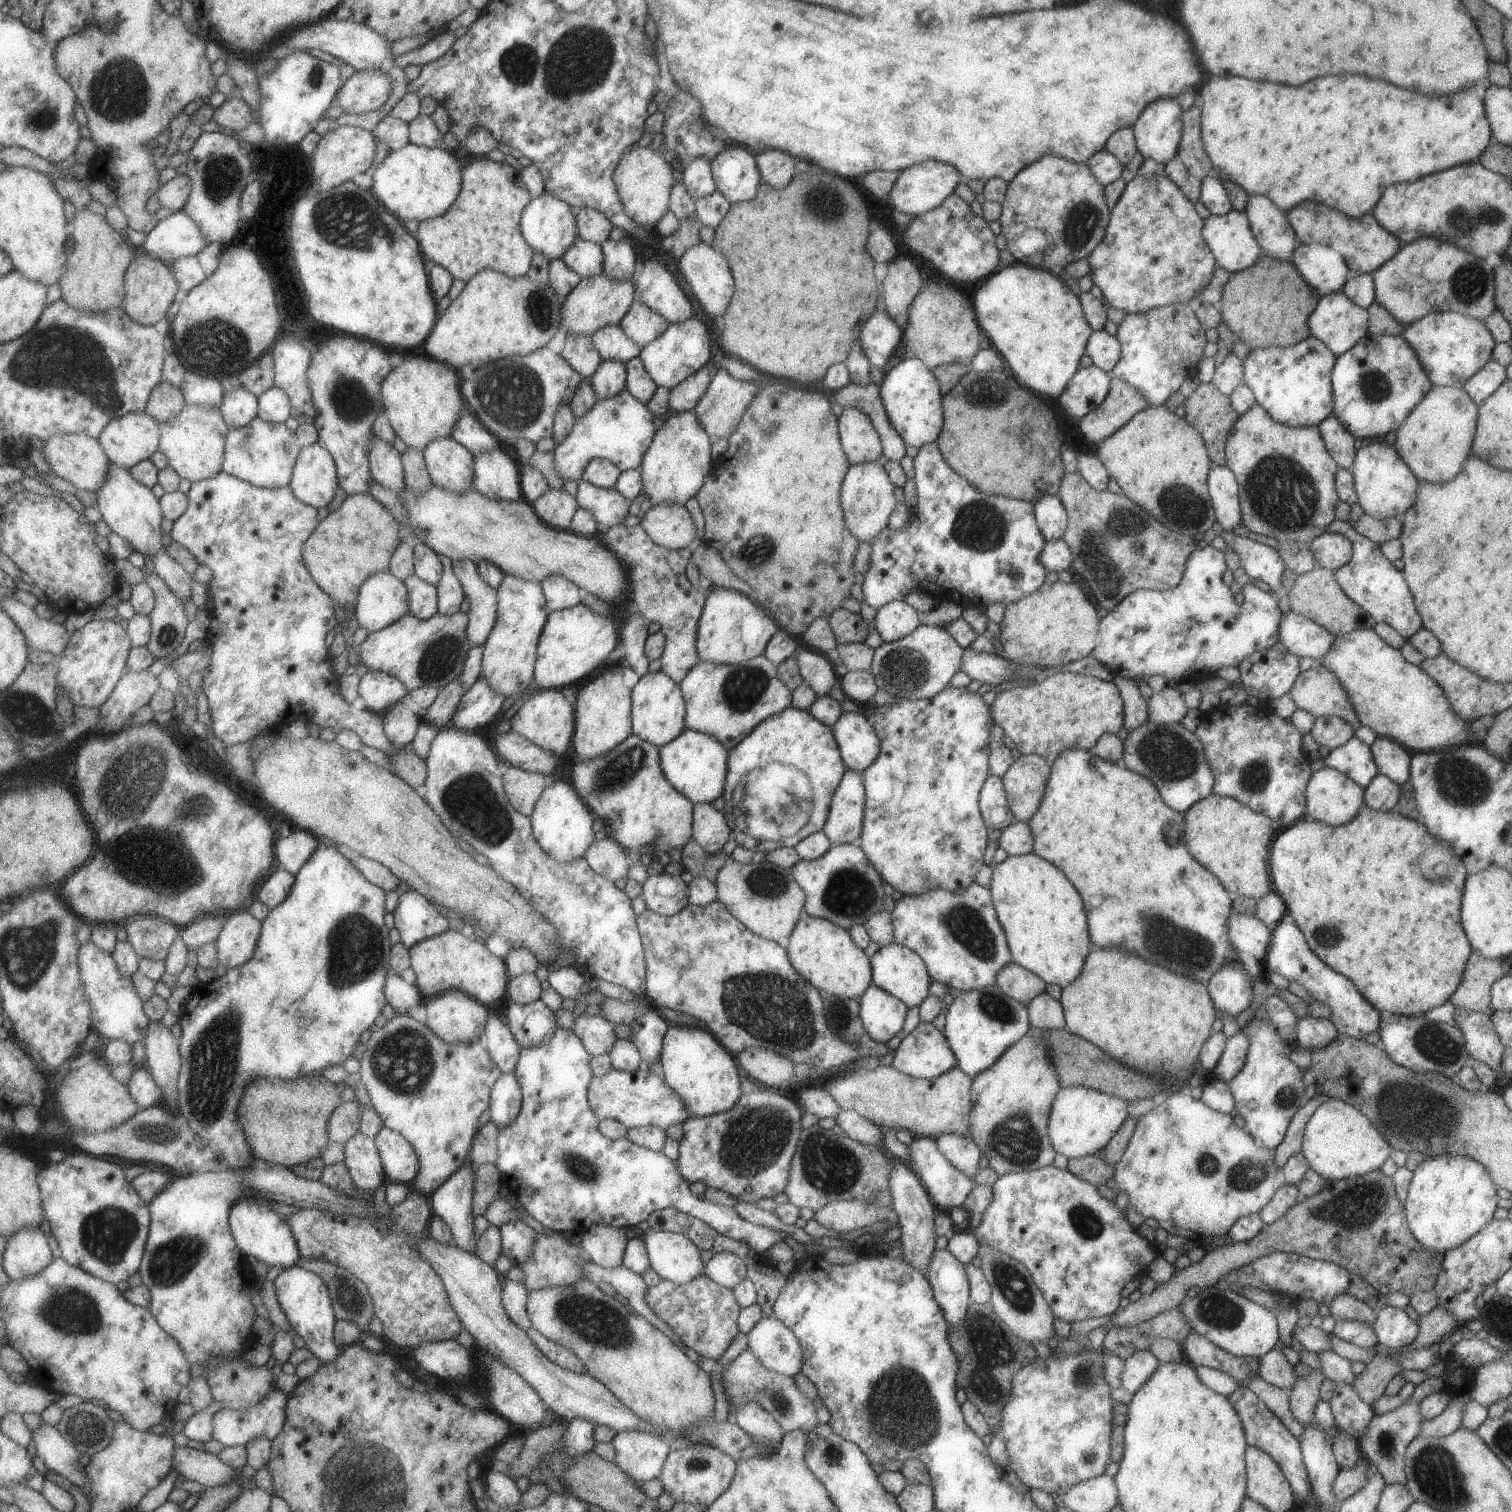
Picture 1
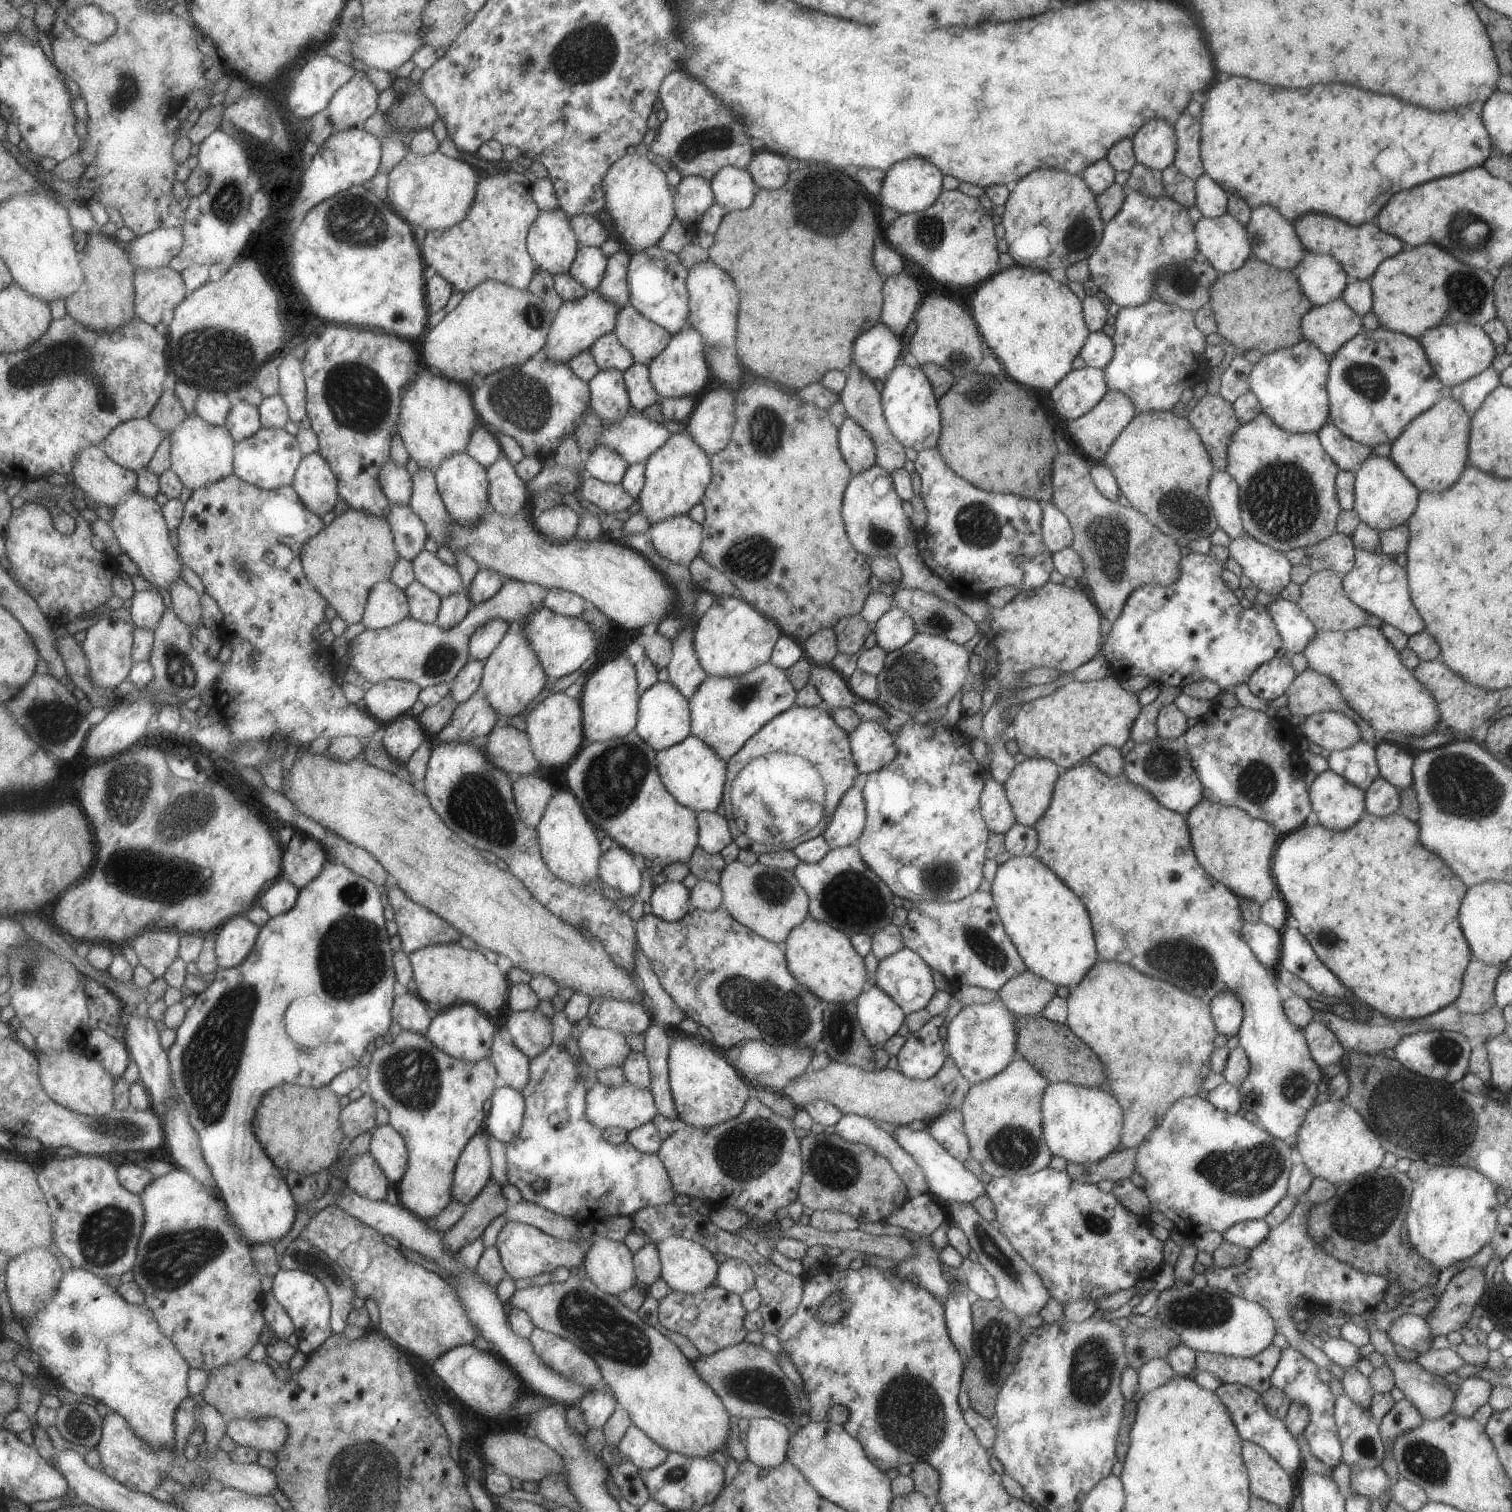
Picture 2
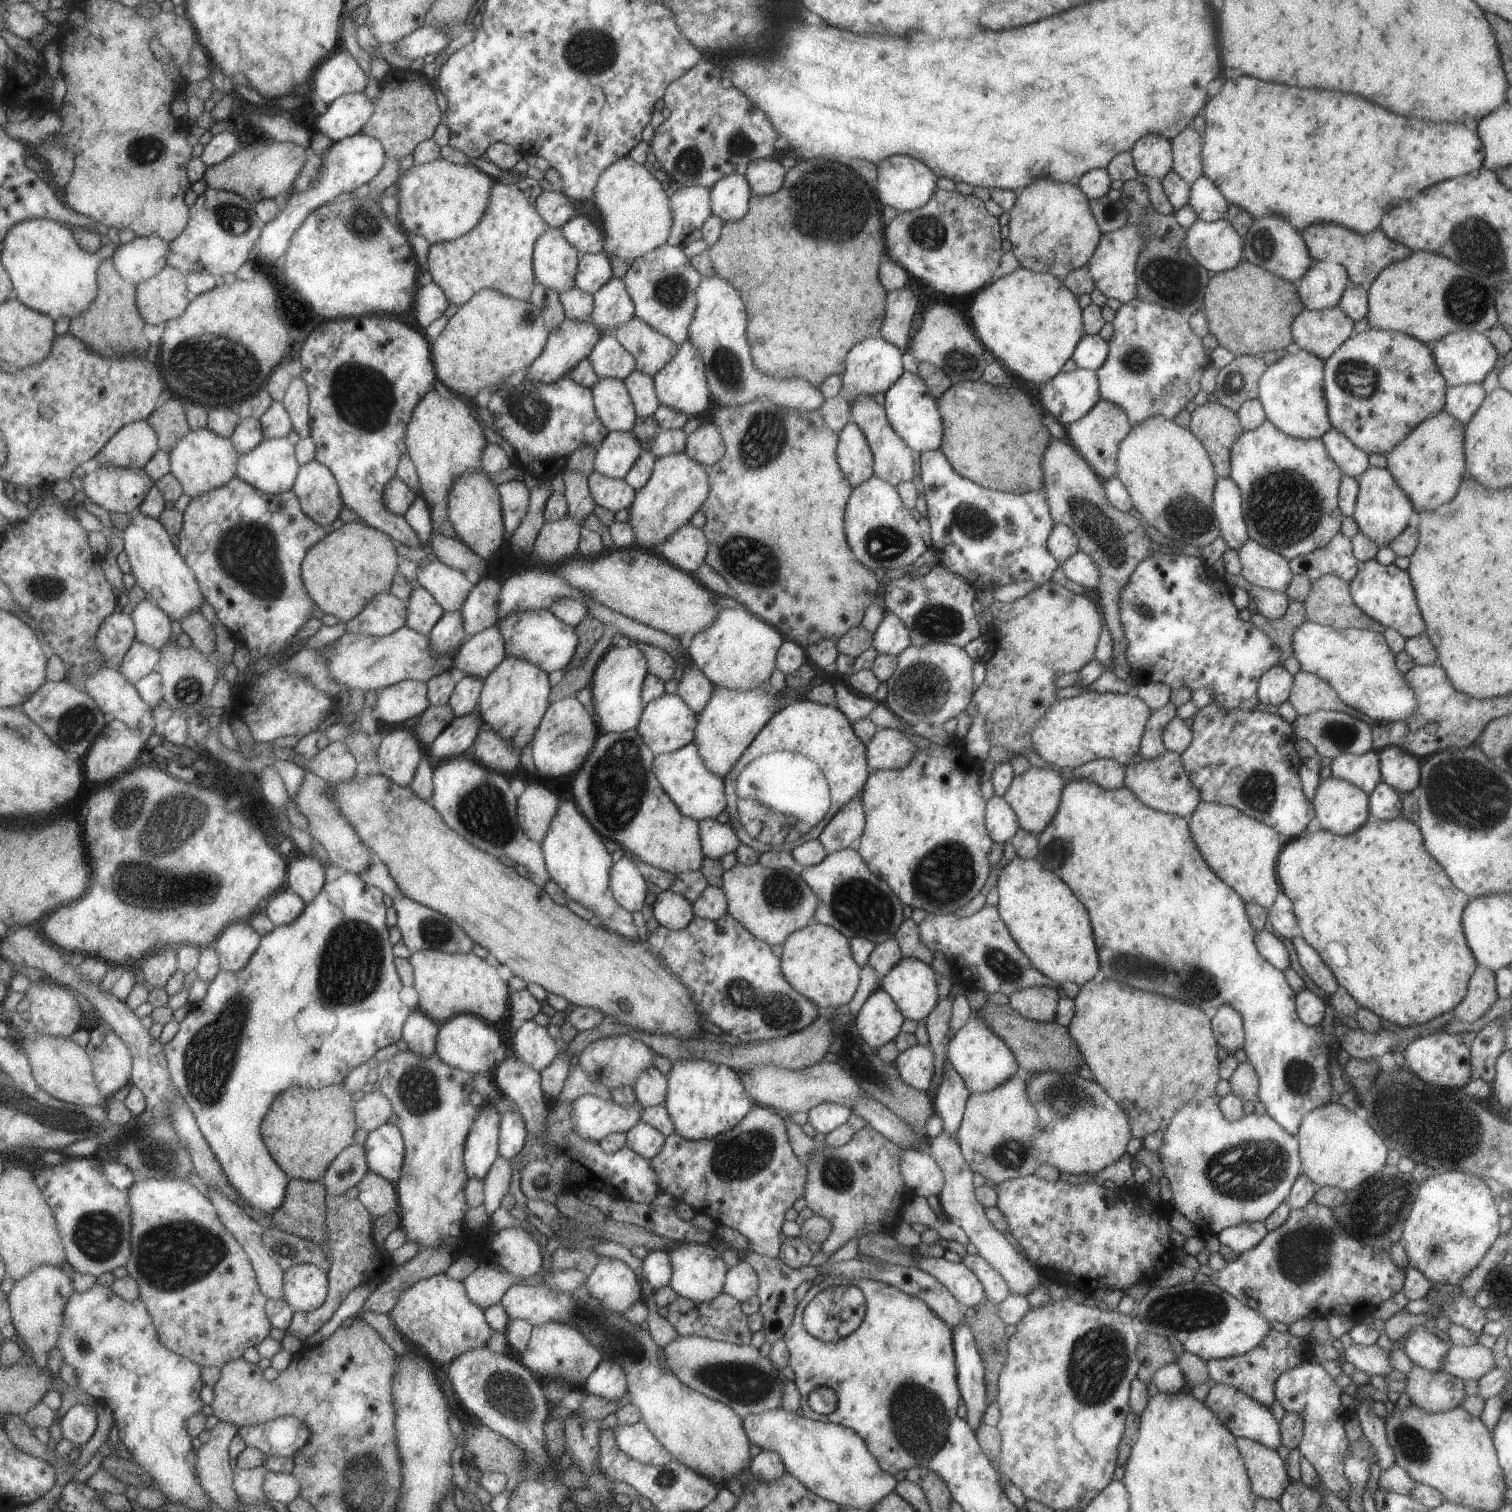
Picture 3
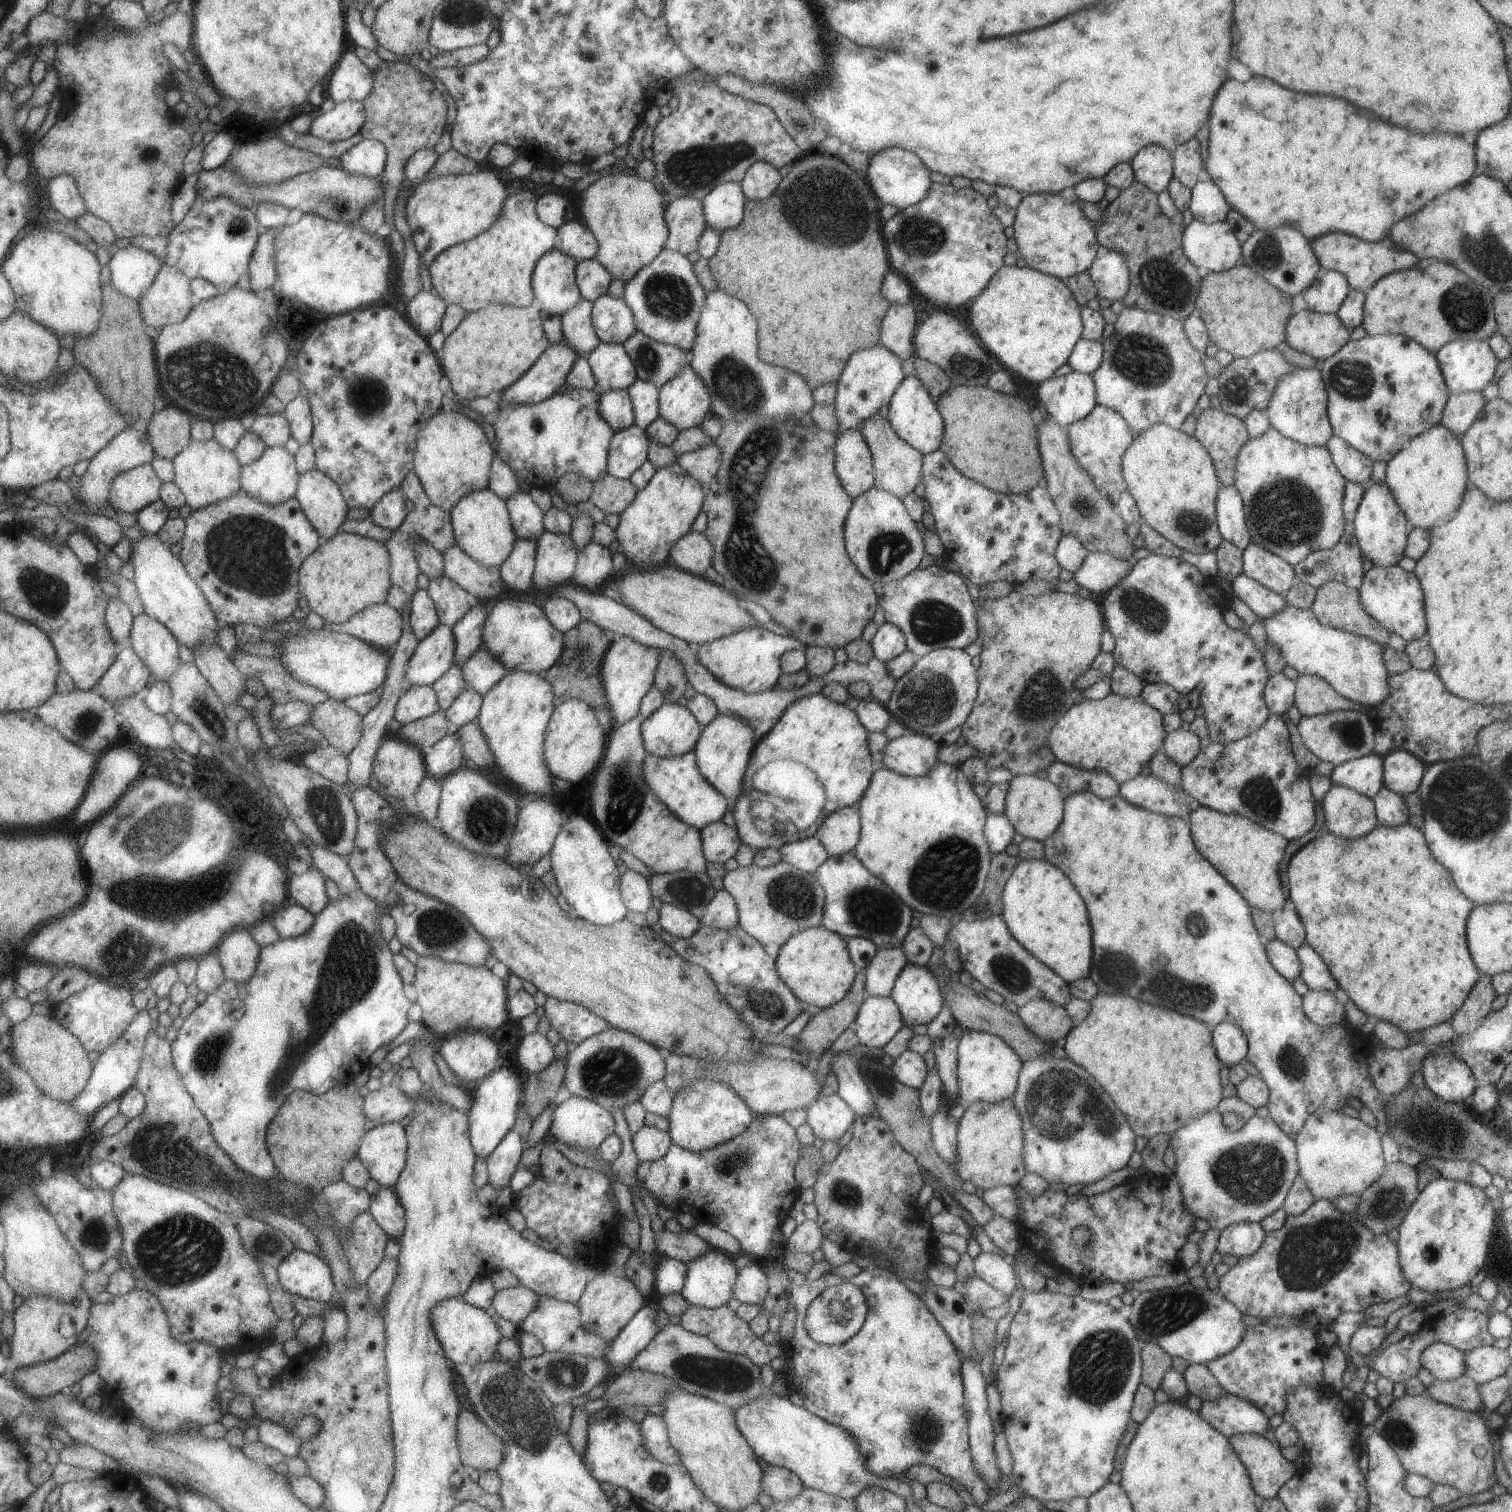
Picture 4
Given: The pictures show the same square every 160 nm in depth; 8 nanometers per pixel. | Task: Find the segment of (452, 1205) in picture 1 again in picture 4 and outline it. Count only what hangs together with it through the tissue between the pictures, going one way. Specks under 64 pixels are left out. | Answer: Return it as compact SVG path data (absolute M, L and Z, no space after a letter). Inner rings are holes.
M500 1066L478 1086L473 1104L468 1112L470 1133L477 1158L481 1157L487 1161L488 1156L496 1150L505 1135L511 1131L511 1126L515 1122L515 1110L521 1104L521 1088L523 1088L523 1082L509 1066Z

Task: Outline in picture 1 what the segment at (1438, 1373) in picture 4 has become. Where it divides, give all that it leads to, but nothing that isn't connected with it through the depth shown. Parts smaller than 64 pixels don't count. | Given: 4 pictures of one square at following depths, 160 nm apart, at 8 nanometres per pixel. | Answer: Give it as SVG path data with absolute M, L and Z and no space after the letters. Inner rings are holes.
M1385 1306L1375 1313L1372 1329L1379 1346L1388 1349L1406 1347L1418 1335L1418 1324L1403 1309Z

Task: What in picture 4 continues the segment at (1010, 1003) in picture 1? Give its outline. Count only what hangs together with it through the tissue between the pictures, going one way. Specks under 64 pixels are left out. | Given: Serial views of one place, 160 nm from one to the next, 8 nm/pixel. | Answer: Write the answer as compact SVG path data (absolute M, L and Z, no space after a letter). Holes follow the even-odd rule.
M969 1031L962 1034L957 1045L958 1098L965 1106L971 1103L1000 1103L1010 1099L1015 1092L1022 1060L1018 1054L998 1036Z

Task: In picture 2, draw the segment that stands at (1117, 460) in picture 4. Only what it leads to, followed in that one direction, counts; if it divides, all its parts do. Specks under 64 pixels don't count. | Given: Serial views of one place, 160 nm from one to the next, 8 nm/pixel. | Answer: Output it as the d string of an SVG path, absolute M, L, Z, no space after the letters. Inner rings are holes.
M1109 391L1097 401L1085 414L1075 420L1067 421L1067 432L1075 440L1075 444L1085 451L1087 459L1095 463L1103 463L1104 456L1115 437L1132 421L1135 416L1135 407L1130 400L1120 392Z

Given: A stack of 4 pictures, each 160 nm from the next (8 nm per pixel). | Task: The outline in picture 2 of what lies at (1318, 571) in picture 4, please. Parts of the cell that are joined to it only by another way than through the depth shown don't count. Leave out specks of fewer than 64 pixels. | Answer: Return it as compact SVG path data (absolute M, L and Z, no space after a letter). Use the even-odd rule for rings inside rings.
M1339 529L1317 544L1291 549L1284 555L1292 566L1304 566L1313 573L1333 571L1344 575L1353 568L1354 551L1351 537L1345 536L1343 531Z

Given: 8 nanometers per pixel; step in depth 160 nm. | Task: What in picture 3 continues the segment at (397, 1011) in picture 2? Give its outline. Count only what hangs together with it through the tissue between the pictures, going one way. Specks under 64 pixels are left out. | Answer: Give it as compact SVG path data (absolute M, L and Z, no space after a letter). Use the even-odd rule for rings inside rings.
M417 1008L409 1014L403 1026L403 1039L409 1050L431 1058L436 1056L440 1030L441 1024Z

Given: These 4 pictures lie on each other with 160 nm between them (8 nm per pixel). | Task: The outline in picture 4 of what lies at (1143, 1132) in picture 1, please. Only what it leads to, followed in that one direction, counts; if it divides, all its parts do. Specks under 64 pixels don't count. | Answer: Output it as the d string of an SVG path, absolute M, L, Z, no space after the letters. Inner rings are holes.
M1217 1109L1205 1112L1189 1124L1172 1132L1169 1144L1174 1150L1176 1176L1183 1204L1195 1218L1208 1222L1217 1230L1242 1222L1259 1222L1264 1216L1282 1206L1287 1191L1298 1175L1295 1143L1270 1119L1253 1115L1235 1132L1228 1131Z

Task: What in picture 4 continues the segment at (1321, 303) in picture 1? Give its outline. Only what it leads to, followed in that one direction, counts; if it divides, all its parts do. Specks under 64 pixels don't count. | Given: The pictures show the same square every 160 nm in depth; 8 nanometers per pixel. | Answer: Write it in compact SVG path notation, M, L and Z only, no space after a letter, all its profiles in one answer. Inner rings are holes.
M1307 308L1291 315L1285 325L1285 343L1324 361L1350 340L1350 332L1335 313L1318 313Z

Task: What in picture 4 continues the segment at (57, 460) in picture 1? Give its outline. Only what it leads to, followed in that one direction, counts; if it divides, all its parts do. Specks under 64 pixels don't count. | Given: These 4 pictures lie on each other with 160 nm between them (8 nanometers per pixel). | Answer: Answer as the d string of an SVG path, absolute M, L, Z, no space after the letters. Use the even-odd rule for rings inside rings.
M145 463L117 476L107 499L117 513L138 514L162 498L164 484L152 463Z

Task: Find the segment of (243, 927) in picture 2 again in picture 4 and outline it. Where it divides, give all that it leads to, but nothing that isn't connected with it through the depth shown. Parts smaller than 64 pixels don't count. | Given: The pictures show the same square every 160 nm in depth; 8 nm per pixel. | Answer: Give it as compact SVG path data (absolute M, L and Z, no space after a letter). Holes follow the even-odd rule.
M249 929L231 931L217 948L226 978L249 982L260 966L262 946Z

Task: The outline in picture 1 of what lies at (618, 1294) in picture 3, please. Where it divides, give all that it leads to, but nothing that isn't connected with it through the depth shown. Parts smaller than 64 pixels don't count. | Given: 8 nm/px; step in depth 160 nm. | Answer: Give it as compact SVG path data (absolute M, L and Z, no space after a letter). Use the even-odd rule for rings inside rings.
M591 1225L581 1234L581 1248L588 1261L603 1269L622 1265L623 1252L628 1240L625 1229L607 1225Z

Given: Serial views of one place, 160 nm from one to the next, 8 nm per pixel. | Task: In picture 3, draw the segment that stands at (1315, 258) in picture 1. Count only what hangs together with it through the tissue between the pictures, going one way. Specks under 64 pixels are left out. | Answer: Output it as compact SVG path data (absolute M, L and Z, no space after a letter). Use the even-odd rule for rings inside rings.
M1313 261L1295 287L1305 309L1320 311L1338 306L1349 284L1346 270L1340 264Z

